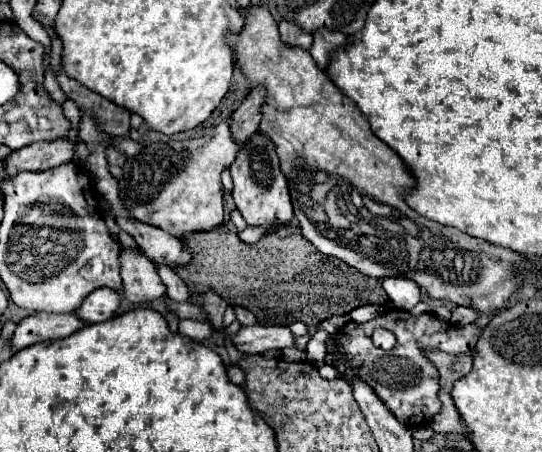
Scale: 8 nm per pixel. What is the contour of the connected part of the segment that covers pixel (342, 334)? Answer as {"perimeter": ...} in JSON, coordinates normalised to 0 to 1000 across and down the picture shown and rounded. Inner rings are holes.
{"perimeter":[[[723,684],[679,715],[642,710],[620,737],[620,750],[627,754],[635,781],[620,790],[613,803],[624,812],[627,834],[635,838],[646,838],[649,830],[664,830],[683,856],[690,856],[694,874],[712,892],[712,900],[731,918],[734,931],[742,931],[753,945],[768,945],[768,940],[786,940],[812,909],[812,883],[808,883],[812,825],[790,799],[786,777],[804,768],[830,785],[849,785],[852,777],[878,781],[878,759],[886,741],[889,741],[889,723],[878,715],[845,723],[827,710],[815,710],[797,692],[756,697],[753,688]],[[694,723],[708,723],[731,741],[734,754],[727,772],[708,777],[686,759],[686,737]]]}

